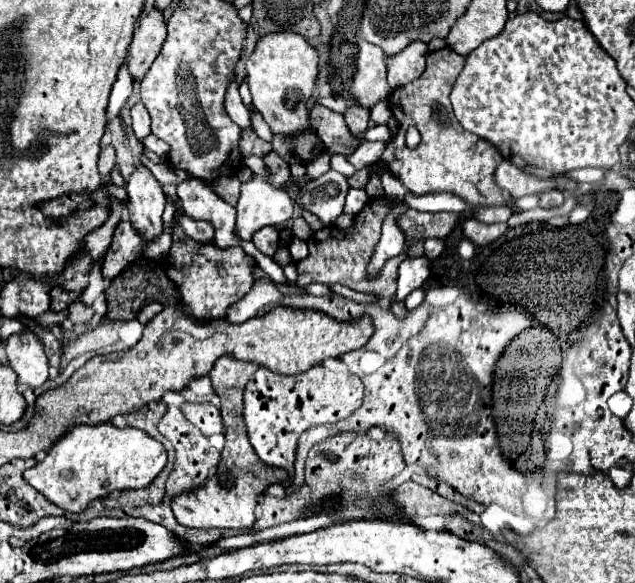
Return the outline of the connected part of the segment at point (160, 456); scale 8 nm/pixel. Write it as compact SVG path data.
M100 423L94 427L76 425L68 435L64 435L60 441L52 445L48 455L34 469L24 471L24 479L50 503L72 513L82 513L90 501L106 497L112 491L142 489L150 485L164 465L166 465L166 449L162 447L162 443L158 443L140 429L116 429L112 423Z

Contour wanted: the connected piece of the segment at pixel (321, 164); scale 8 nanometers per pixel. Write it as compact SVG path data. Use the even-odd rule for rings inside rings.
M322 153L320 157L316 157L316 161L312 161L312 163L306 165L306 173L308 173L312 179L324 175L326 171L330 171L330 155L328 155L328 153Z

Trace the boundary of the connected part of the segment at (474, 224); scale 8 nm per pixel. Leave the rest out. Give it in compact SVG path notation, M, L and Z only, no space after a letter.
M466 217L462 223L462 231L466 235L466 239L470 239L476 245L488 245L494 239L502 237L506 233L506 223L492 223L486 225L482 221L478 221L476 217Z

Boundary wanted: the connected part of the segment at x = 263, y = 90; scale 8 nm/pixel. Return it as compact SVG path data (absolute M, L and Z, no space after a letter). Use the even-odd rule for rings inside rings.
M268 33L260 37L254 53L246 61L246 71L252 103L272 133L294 137L310 129L306 101L312 97L314 79L318 75L318 53L304 37L296 33Z

